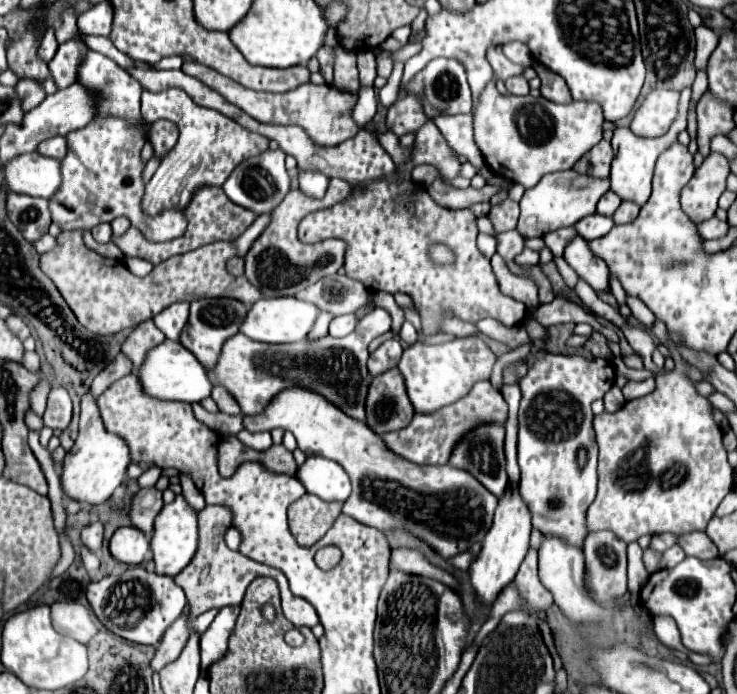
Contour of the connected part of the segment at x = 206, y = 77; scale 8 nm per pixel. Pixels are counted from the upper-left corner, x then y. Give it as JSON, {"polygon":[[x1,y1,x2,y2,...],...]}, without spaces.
{"polygon":[[184,61,182,71,186,75,192,75,196,79,200,79,202,83,206,83,208,87,216,89,220,95,224,95,228,101,232,101,234,105,250,105,250,117,262,121,262,123,272,123,272,125,300,125,306,131,312,133,312,141,318,145,340,145,342,141,354,137,360,127,356,125,356,121,352,119,352,109,358,101,358,95,348,93,348,91,340,91,334,85,314,85,314,83,306,83,300,85,292,91,286,93,264,93,264,91,252,91,242,87,240,83,220,75,218,71,198,63,198,61]]}

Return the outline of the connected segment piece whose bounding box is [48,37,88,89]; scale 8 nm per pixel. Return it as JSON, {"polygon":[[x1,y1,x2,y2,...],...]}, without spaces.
{"polygon":[[78,37,62,43,54,55,54,59,48,63,52,77,60,89,72,85,78,79,78,65,82,65,82,57,86,57,88,47,78,41]]}

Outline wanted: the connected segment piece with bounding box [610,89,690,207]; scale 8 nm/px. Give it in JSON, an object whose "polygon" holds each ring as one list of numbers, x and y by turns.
{"polygon":[[686,89,680,93,680,109,682,115,676,117,676,121,672,123,670,131,662,137,656,139,646,139,646,137,638,137,634,135,628,127,616,127,614,129,614,137,612,137,612,149,614,149,614,161,612,161,612,171,610,171,610,181,612,181,612,191,618,193,618,197,622,201,634,201,636,205,644,205,650,197,650,183,652,183,652,171,654,171,654,163,656,157,670,147,670,143,676,139,680,129,686,129,686,113,688,113,688,103,690,103,690,95,686,93]]}

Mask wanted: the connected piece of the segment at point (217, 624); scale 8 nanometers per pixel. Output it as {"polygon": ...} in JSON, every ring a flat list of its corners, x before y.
{"polygon":[[228,605,222,607,212,625,202,633,200,637,200,655,202,655,202,671,206,671,214,661,224,657,228,649,228,637,234,629,234,623,238,619,240,605]]}

